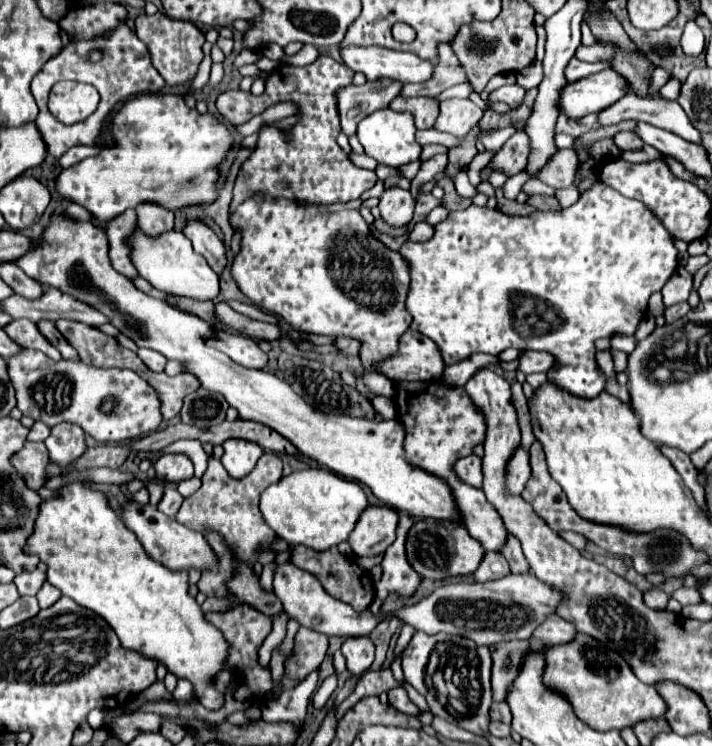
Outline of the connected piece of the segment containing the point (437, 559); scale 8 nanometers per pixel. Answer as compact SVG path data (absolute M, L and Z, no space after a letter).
M417 519L413 523L413 527L407 533L405 551L407 551L407 561L411 563L411 567L421 577L431 581L441 581L453 575L475 573L485 553L481 543L475 541L463 525L451 523L451 521L435 521L435 519Z

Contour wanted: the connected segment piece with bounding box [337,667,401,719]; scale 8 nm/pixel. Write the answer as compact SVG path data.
M387 667L387 669L379 669L379 671L367 671L367 673L363 673L363 677L361 677L361 681L357 683L355 691L337 707L339 719L343 717L343 713L345 713L351 705L357 703L357 699L363 699L363 697L367 697L367 695L381 695L383 691L389 691L389 689L399 686L401 686L401 684L393 679L389 667Z

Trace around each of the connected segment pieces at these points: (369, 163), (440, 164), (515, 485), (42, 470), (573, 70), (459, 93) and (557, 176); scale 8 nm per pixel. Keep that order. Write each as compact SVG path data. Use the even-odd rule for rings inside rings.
M352 152L349 158L357 167L364 169L375 170L376 166L378 165L373 158L365 154L360 155Z
M447 153L435 155L435 157L431 157L429 161L421 163L421 171L419 171L417 177L411 181L411 193L413 193L413 197L415 197L419 185L423 185L423 183L435 179L437 175L441 175L441 173L445 171L445 167L447 167Z
M521 447L515 451L507 465L507 489L513 495L519 495L531 477L531 467L529 467L529 453L523 451Z
M27 441L25 447L11 459L11 463L25 477L25 483L31 489L41 489L45 485L49 461L51 459L47 455L45 443L31 443L31 441Z
M573 57L571 63L565 69L565 77L569 81L579 81L581 77L587 77L587 75L597 73L601 69L607 69L607 67L611 67L611 65L609 63L585 63L585 61L579 61L579 59Z
M464 82L446 89L435 98L441 103L442 101L450 98L468 98L470 93L473 91L474 89L472 85L469 82Z
M561 149L551 157L547 167L539 173L539 179L555 189L565 189L575 181L577 163L579 159L573 149Z

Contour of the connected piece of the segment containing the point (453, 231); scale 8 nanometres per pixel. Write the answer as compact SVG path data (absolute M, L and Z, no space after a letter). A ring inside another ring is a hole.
M597 181L591 191L585 191L573 207L561 209L561 211L535 211L535 213L523 215L523 217L521 215L513 215L511 217L511 215L501 213L499 209L487 209L487 207L475 207L475 205L467 207L465 211L453 211L453 213L447 215L445 221L435 225L433 239L429 239L425 243L413 243L413 241L407 239L401 245L399 255L403 255L403 259L407 261L409 275L411 275L409 295L407 295L407 311L413 317L411 329L413 331L421 331L431 341L435 341L435 345L439 347L439 351L443 355L445 365L459 363L459 361L467 359L473 353L499 355L507 347L547 351L547 353L551 353L555 357L555 363L557 363L551 371L547 371L547 381L555 383L557 387L561 387L567 393L573 393L577 397L587 397L587 399L597 397L605 389L605 375L603 375L603 371L599 371L599 367L595 363L595 339L599 339L599 337L613 337L613 335L619 335L619 333L621 335L635 335L639 321L645 317L645 309L647 309L649 297L655 291L661 291L663 285L673 275L673 271L677 269L677 249L673 245L673 237L661 225L661 221L651 211L647 211L647 207L643 203L619 195L615 189L607 187L601 181ZM515 297L533 297L533 299L545 301L553 309L557 319L543 319L545 315L535 315L535 313L533 315L519 315Z

